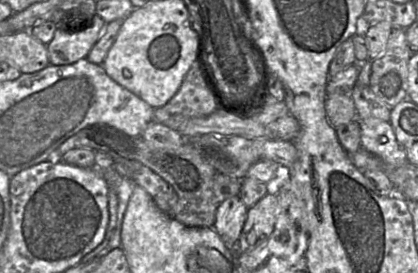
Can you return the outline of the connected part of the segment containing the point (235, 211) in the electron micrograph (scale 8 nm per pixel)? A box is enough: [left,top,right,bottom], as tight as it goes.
[213,196,248,246]

